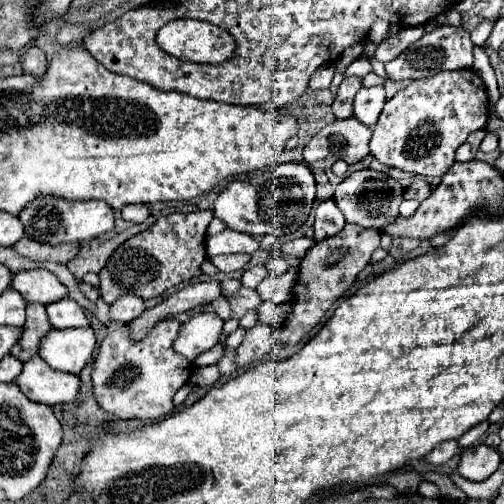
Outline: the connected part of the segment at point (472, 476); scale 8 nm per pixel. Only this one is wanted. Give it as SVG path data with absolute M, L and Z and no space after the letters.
M477 444L471 448L465 448L461 452L461 460L459 460L459 474L471 482L483 482L485 478L489 478L501 464L501 456L495 448L485 446L485 444Z

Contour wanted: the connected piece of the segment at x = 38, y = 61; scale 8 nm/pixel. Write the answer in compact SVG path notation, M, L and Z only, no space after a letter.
M37 46L27 48L25 54L21 56L19 64L21 64L23 74L31 74L31 76L39 76L41 78L47 72L47 58L45 58L43 50L37 48Z

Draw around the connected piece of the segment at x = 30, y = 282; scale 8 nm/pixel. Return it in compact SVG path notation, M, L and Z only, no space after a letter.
M35 268L13 274L11 286L27 300L27 302L39 302L39 304L51 304L65 296L69 296L67 288L53 276L49 270Z

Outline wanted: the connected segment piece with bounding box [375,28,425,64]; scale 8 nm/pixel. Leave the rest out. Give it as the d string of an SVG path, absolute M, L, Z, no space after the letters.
M401 28L393 38L383 40L377 50L375 50L375 58L379 62L391 62L395 60L405 48L409 48L409 44L417 42L417 38L421 38L425 34L425 28Z

